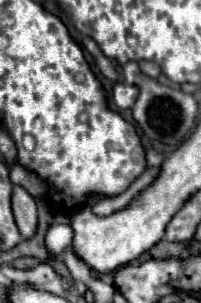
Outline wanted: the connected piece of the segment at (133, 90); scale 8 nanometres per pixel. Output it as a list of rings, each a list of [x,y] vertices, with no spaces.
[[[115,84],[113,86],[113,102],[117,104],[119,110],[125,110],[125,108],[131,108],[137,100],[137,94],[139,94],[139,88],[137,86],[131,86],[131,84]]]

